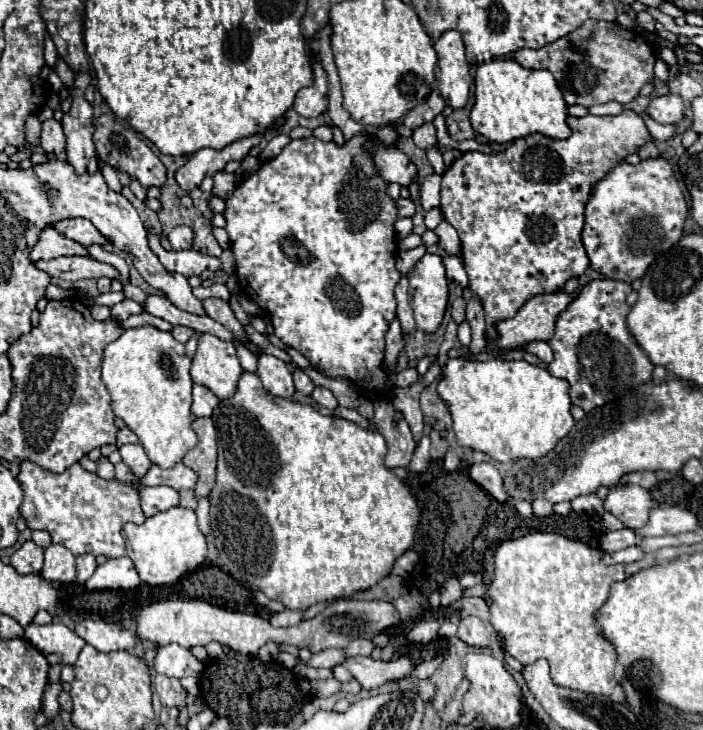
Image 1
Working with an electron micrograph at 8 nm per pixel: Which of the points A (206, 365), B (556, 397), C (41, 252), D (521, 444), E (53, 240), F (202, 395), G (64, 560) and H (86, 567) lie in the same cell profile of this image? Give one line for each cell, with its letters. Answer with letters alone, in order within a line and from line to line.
A
B D
C E
F
G
H

